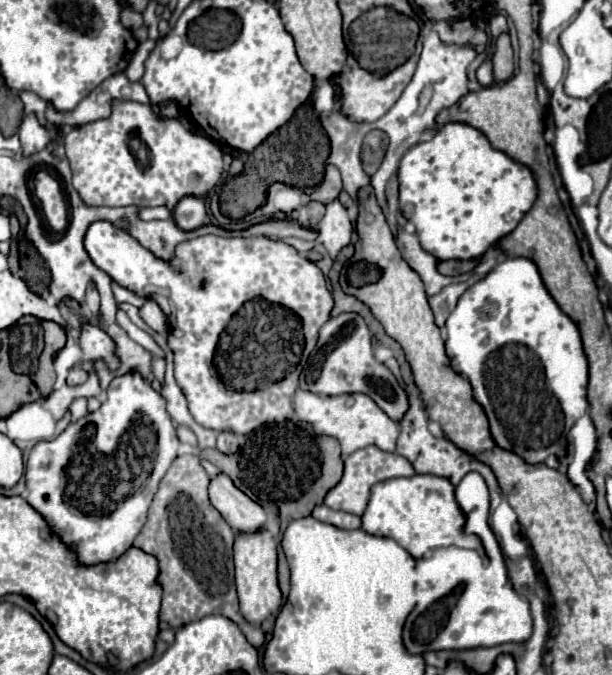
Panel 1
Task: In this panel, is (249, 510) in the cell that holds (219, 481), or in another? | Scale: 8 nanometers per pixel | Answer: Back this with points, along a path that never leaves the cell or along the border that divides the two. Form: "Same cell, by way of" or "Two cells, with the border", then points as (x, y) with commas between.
Same cell, by way of (236, 494)

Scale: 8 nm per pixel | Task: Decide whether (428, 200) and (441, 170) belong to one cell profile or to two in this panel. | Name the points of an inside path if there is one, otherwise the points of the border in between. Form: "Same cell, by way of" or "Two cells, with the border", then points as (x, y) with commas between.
Same cell, by way of (433, 190)

